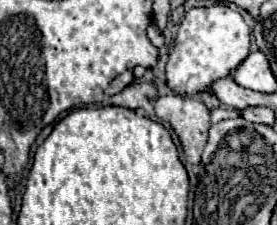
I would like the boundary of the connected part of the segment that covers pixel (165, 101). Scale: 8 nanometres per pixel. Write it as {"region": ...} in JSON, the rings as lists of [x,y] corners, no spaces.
{"region":[[[170,92],[156,100],[154,110],[156,116],[170,122],[170,126],[178,134],[186,162],[198,164],[210,128],[210,110],[206,108],[206,104],[194,100],[192,96]]]}

